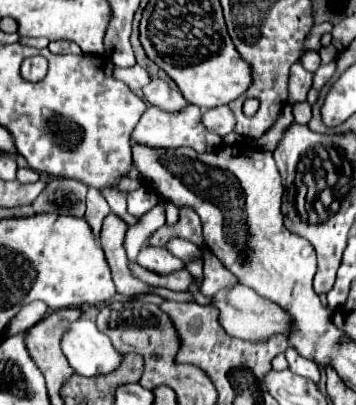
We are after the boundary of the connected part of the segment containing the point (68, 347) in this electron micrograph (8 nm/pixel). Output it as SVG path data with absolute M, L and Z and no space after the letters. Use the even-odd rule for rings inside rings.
M84 318L76 320L76 326L64 336L62 350L80 376L110 374L122 362L122 354L112 346L110 338L98 332L92 320Z

